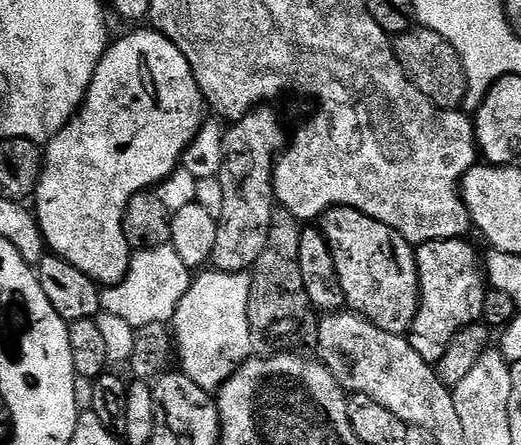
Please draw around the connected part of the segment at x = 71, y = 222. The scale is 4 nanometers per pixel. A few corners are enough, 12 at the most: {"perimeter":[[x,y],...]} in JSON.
{"perimeter":[[114,39],[43,152],[48,251],[118,284],[131,198],[206,119],[191,62]]}

